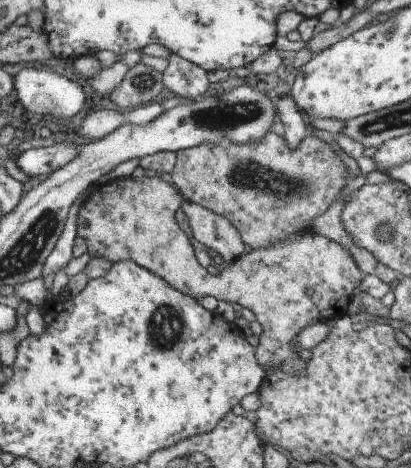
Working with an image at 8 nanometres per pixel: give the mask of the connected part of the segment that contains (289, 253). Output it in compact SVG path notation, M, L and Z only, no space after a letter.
M131 174L126 178L119 178L108 183L99 185L97 189L95 189L85 200L79 210L79 214L77 217L77 235L81 236L83 240L87 240L87 244L89 244L90 257L93 258L105 258L108 259L110 263L116 263L120 260L131 259L134 260L139 266L143 266L143 268L147 268L149 272L154 272L162 278L166 280L173 286L173 288L178 288L179 292L183 292L183 294L188 294L189 296L194 296L198 301L202 298L207 298L208 296L214 296L217 300L225 300L228 302L237 302L242 305L244 308L248 308L253 312L256 320L262 326L262 332L259 336L260 342L259 346L256 348L257 356L259 362L263 364L263 368L269 370L270 368L276 367L277 370L281 371L284 374L292 377L300 377L304 376L306 372L307 360L303 361L297 356L297 350L294 348L293 344L295 344L295 338L307 328L307 326L311 326L311 324L315 324L316 322L325 322L327 320L336 320L339 321L341 317L350 314L350 304L354 299L353 294L355 294L355 290L357 290L357 286L359 287L364 274L362 270L355 264L355 257L346 249L343 248L343 245L336 243L334 240L327 238L326 236L321 235L309 235L309 234L295 234L293 236L289 236L289 238L285 238L281 244L273 244L273 246L269 246L269 248L259 248L259 250L250 250L237 261L235 261L227 270L221 272L221 274L214 274L207 270L207 268L203 268L202 264L199 264L199 260L197 260L197 248L191 244L191 238L186 234L177 224L175 220L175 212L182 208L182 204L186 201L186 198L182 195L182 192L173 186L173 184L169 184L169 182L165 182L165 180L161 180L158 177L151 177L149 174L144 175L136 175Z

